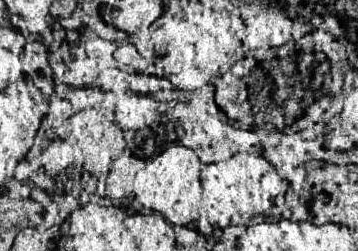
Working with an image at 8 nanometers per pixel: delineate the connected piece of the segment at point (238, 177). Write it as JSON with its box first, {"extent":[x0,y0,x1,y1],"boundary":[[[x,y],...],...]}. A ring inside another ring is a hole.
{"extent":[201,152,277,230],"boundary":[[[237,152],[229,160],[203,164],[201,166],[201,218],[213,228],[225,230],[227,226],[247,226],[257,214],[267,212],[277,198],[263,190],[265,174],[273,172],[275,166],[267,158],[255,152]]]}

